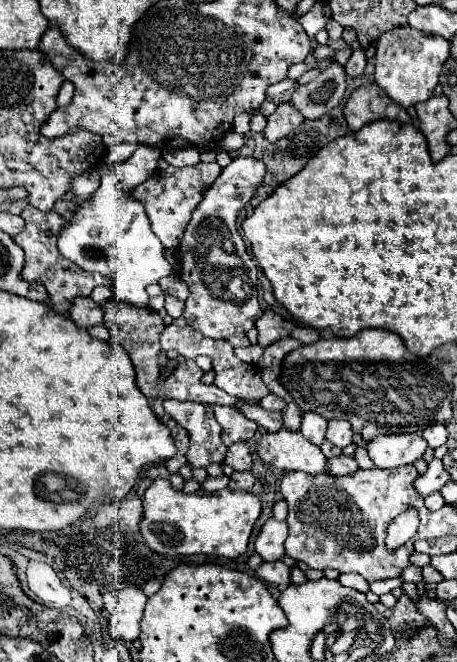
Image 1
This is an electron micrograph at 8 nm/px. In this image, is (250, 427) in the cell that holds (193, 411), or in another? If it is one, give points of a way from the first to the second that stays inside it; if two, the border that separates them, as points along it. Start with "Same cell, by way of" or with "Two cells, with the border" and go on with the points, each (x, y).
Two cells, with the border (211, 405), (214, 416), (222, 429), (222, 440), (229, 447)

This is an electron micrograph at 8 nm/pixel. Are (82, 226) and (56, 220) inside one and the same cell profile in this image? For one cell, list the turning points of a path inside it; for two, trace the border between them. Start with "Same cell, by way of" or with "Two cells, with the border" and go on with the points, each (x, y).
Two cells, with the border (83, 201), (82, 207), (76, 214), (73, 222), (70, 222), (62, 230), (57, 241), (60, 252), (77, 266)

